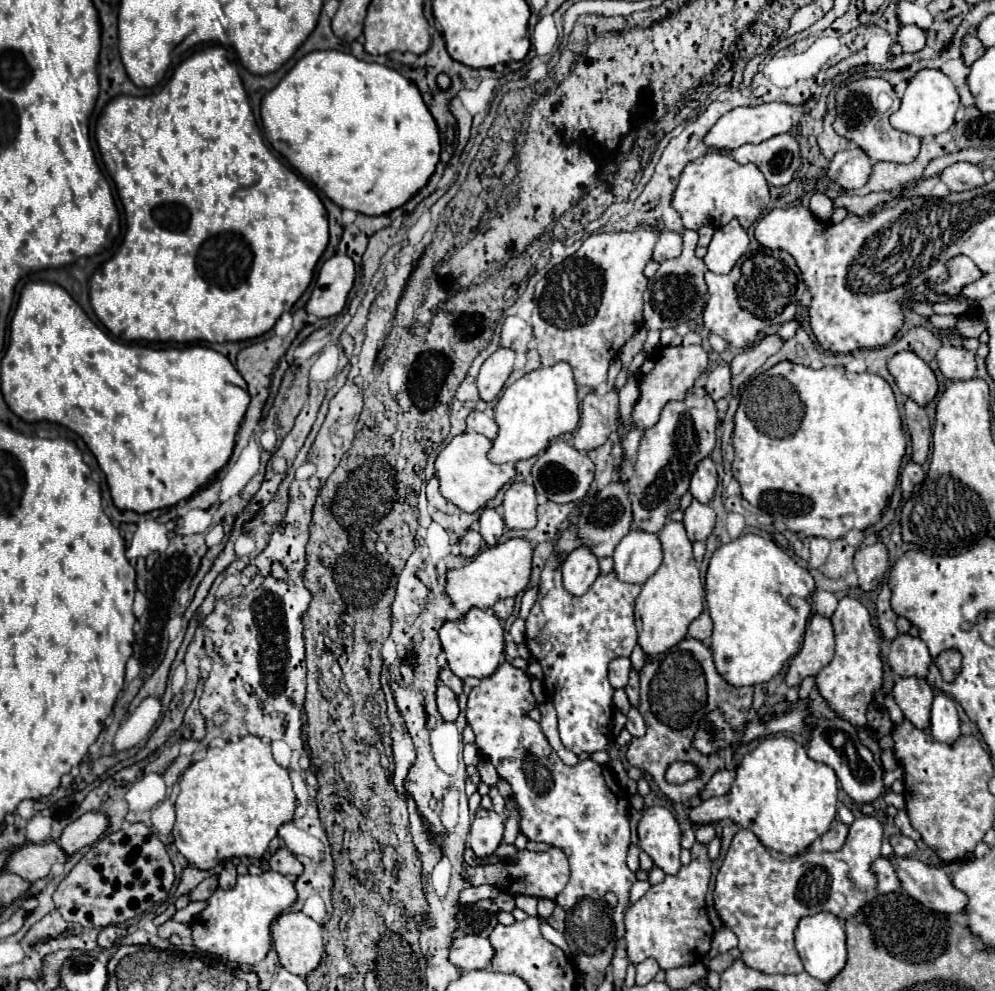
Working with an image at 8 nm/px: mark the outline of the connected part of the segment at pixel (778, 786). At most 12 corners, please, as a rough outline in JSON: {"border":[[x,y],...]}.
{"border":[[789,736],[743,756],[729,794],[689,810],[729,818],[795,856],[837,816],[837,776]]}

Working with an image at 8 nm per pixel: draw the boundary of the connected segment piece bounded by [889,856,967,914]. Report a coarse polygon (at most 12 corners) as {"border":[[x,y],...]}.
{"border":[[893,856],[901,888],[935,912],[963,914],[967,896],[941,868]]}

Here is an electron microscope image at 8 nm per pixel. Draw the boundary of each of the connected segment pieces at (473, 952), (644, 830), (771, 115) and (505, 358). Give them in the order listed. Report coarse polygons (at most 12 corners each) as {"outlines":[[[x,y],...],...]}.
{"outlines":[[[461,936],[449,946],[459,970],[489,968],[493,948],[483,936]],[[663,806],[645,808],[639,848],[665,874],[679,872],[681,830]],[[803,106],[733,108],[705,134],[705,146],[735,150],[791,132]],[[503,346],[483,362],[477,378],[493,400],[513,372],[515,352]]]}

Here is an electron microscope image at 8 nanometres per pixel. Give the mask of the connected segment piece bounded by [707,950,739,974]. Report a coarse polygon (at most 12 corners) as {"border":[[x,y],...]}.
{"border":[[737,950],[727,954],[717,954],[709,960],[711,972],[721,974],[725,968],[733,964]]}

